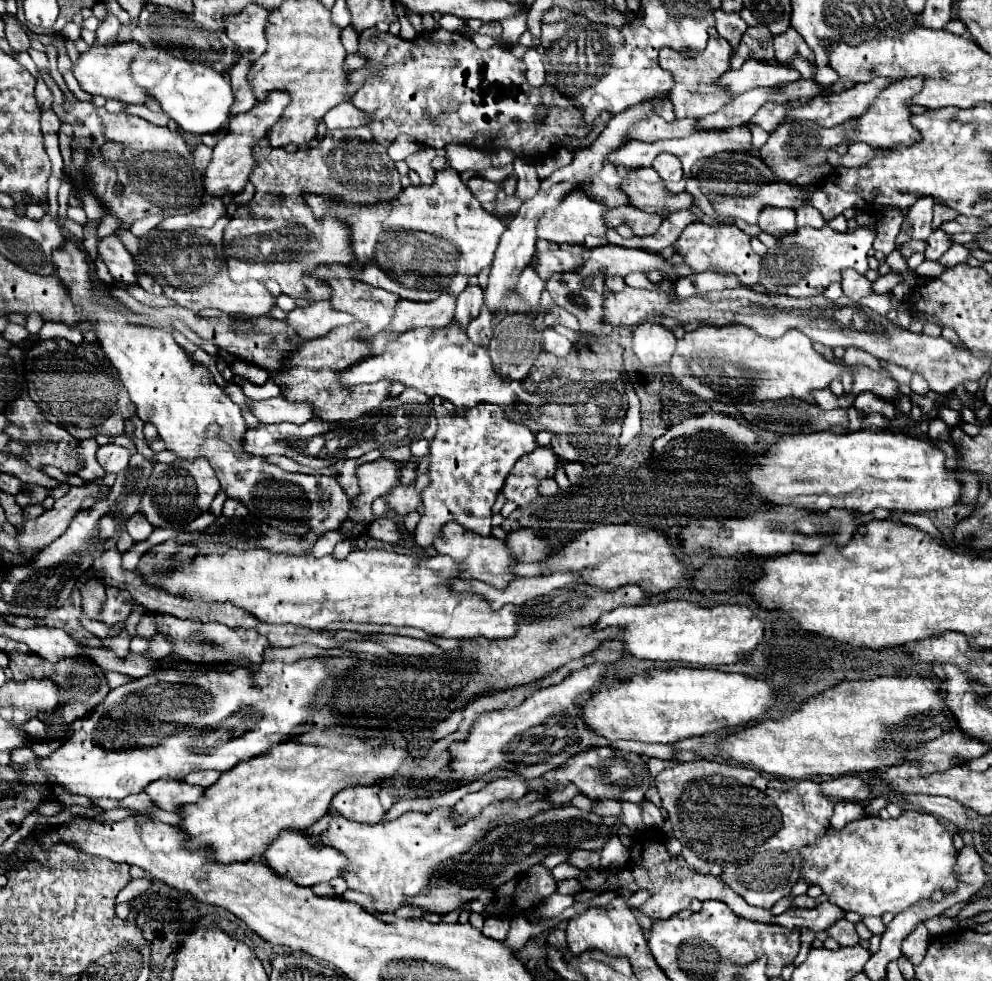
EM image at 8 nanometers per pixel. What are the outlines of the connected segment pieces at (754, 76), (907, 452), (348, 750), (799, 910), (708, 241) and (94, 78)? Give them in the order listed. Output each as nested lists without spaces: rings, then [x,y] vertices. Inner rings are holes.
[[[745,60],[739,70],[729,70],[721,76],[719,84],[725,86],[733,96],[739,96],[757,86],[783,86],[799,80],[799,72],[777,62]]]
[[[865,428],[849,434],[833,432],[815,432],[781,438],[777,444],[767,448],[761,460],[749,470],[751,488],[759,492],[765,500],[773,504],[791,504],[805,510],[823,510],[829,508],[851,508],[861,514],[869,514],[875,508],[899,510],[899,512],[933,512],[953,506],[961,498],[961,484],[955,480],[953,472],[945,466],[947,454],[939,444],[931,440],[911,438],[899,432],[889,432],[883,428]]]
[[[329,726],[324,730],[312,729],[307,734],[293,736],[291,740],[275,746],[263,756],[255,756],[251,760],[245,760],[243,764],[237,764],[235,768],[231,768],[231,772],[223,772],[221,778],[211,788],[207,788],[199,804],[187,804],[187,808],[183,808],[183,824],[179,828],[189,836],[191,848],[209,846],[213,858],[217,858],[219,862],[229,864],[251,860],[253,856],[261,856],[283,828],[305,830],[313,826],[321,816],[329,812],[329,802],[335,792],[355,784],[377,786],[383,780],[391,778],[407,758],[409,738],[393,730],[391,738],[385,744],[375,746],[373,740],[361,740],[357,736],[349,735],[343,731],[343,726]]]
[[[807,894],[797,896],[793,908],[795,910],[785,912],[785,928],[809,928],[813,932],[819,932],[827,930],[835,920],[843,916],[843,910],[835,908],[831,902],[823,902],[815,908],[815,898]]]
[[[693,222],[683,230],[683,242],[675,244],[677,252],[695,272],[715,270],[723,274],[737,274],[743,284],[759,282],[761,256],[757,256],[749,246],[749,236],[743,234],[737,226],[709,226],[703,222]]]
[[[123,42],[123,44],[113,44],[113,46],[99,46],[91,48],[89,52],[83,52],[77,66],[73,66],[73,74],[79,80],[79,86],[89,92],[89,94],[99,94],[105,98],[117,98],[121,102],[129,104],[145,104],[151,96],[145,92],[145,88],[137,86],[131,80],[131,64],[133,58],[143,52],[143,44],[139,42]]]

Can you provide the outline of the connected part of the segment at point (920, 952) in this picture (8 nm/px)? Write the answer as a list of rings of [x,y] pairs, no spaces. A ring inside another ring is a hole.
[[[917,924],[917,928],[903,940],[901,944],[901,956],[907,958],[911,964],[919,964],[927,952],[931,934],[927,932],[925,924]]]

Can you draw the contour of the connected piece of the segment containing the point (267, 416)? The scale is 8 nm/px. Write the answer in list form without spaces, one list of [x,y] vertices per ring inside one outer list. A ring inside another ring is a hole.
[[[283,396],[261,400],[261,402],[251,402],[251,408],[255,408],[255,416],[259,416],[263,424],[279,424],[279,422],[305,424],[315,414],[311,404],[291,402]]]

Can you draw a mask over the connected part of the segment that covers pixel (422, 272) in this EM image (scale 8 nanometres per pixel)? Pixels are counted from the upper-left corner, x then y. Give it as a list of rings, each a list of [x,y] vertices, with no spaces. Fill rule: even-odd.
[[[451,166],[435,172],[433,186],[409,186],[389,204],[345,206],[331,194],[305,194],[305,200],[317,220],[327,212],[335,212],[347,222],[357,264],[363,266],[361,280],[415,302],[431,302],[441,294],[459,296],[469,276],[477,276],[491,266],[499,236],[507,228],[475,200]],[[403,272],[413,276],[403,276]]]

